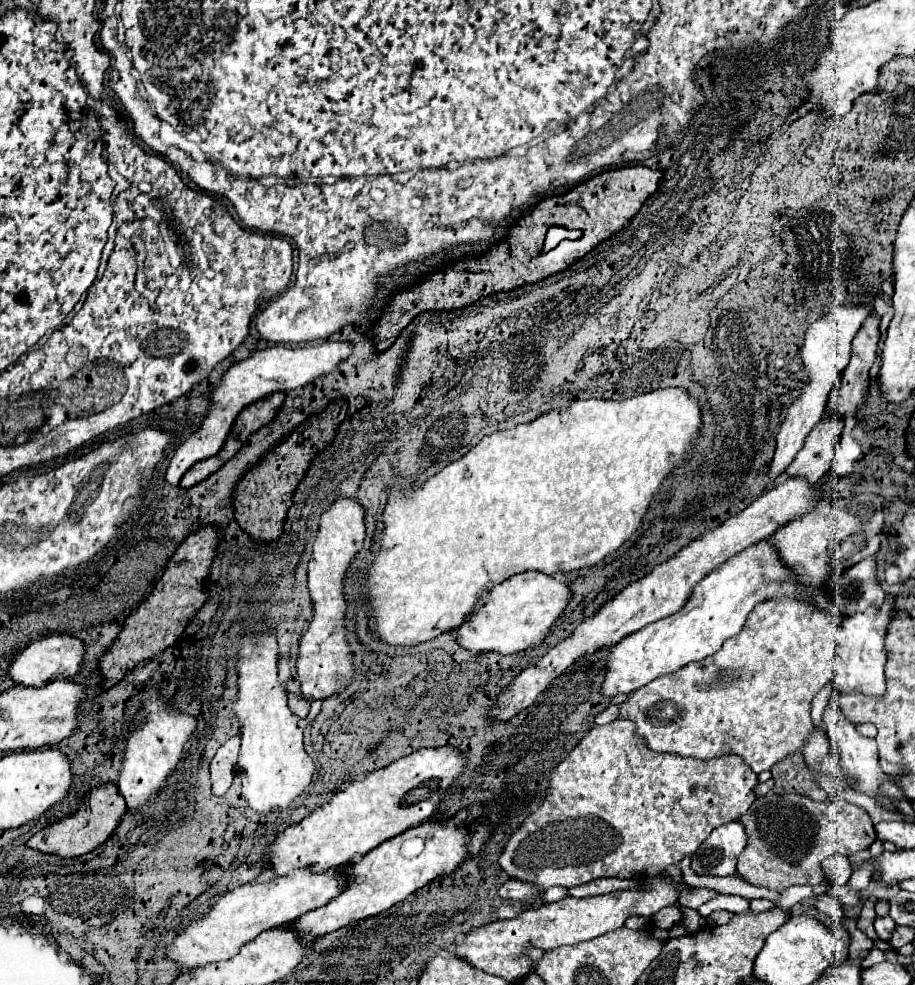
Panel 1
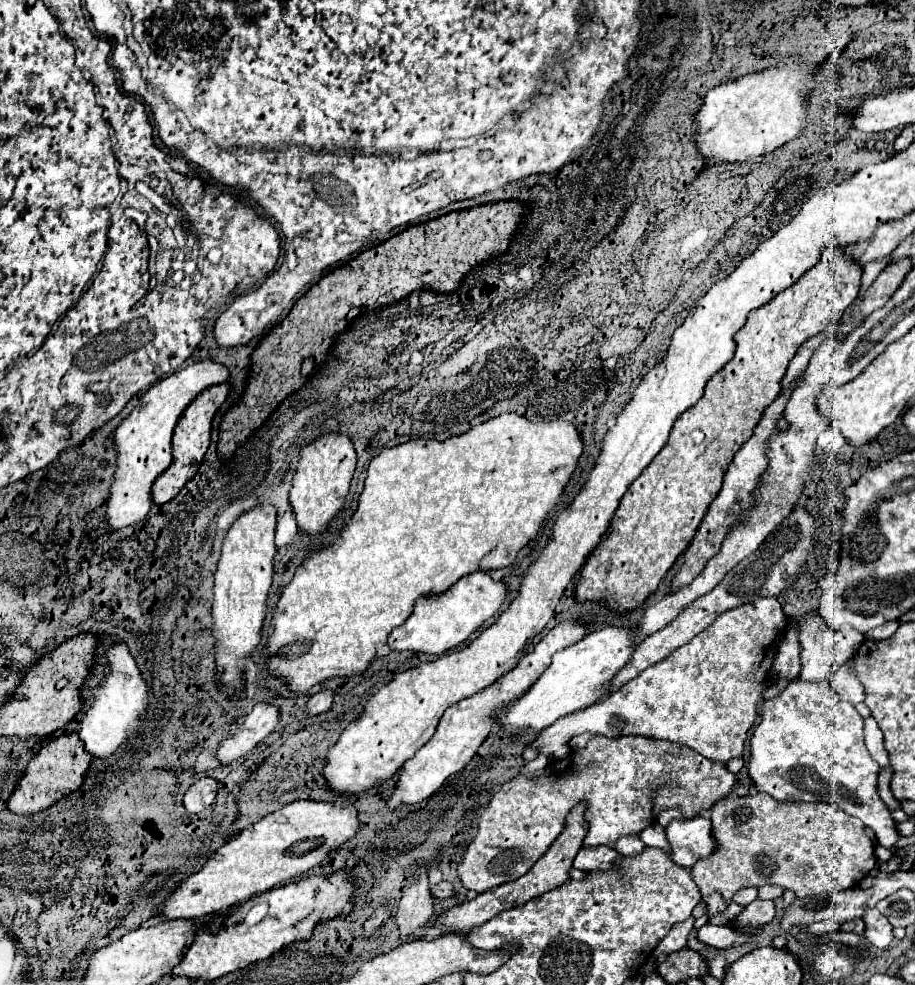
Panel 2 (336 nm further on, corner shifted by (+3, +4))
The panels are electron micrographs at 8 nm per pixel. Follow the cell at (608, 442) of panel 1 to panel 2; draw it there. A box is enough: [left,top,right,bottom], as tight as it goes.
[264,412,582,692]

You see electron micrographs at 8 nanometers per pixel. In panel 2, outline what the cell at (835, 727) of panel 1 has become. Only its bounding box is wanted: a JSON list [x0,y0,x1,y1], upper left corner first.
[798,612,864,682]

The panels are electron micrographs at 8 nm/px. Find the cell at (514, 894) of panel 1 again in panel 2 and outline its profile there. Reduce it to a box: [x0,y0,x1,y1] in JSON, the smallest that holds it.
[430,882,454,898]

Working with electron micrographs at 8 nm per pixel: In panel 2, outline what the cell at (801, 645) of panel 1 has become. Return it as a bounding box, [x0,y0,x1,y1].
[528,598,784,764]

